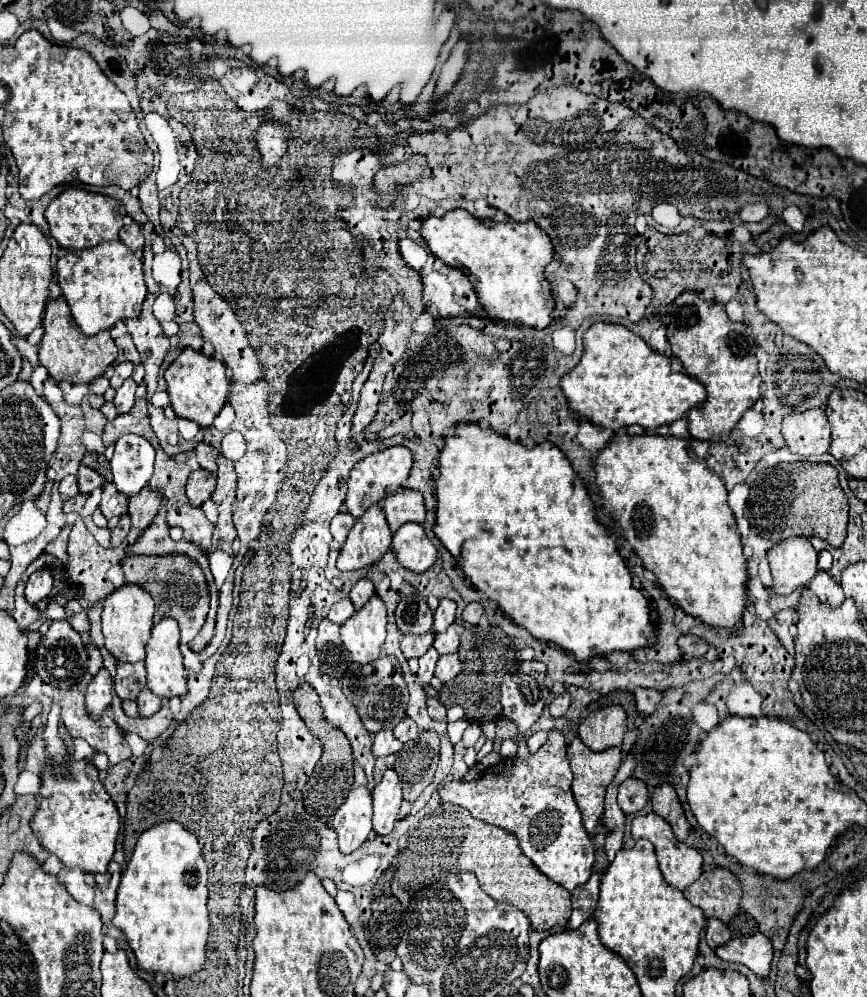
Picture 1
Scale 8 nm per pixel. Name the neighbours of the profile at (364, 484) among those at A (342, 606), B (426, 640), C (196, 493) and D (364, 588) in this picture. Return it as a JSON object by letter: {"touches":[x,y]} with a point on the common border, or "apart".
{"A":"apart","B":"apart","C":"apart","D":"apart"}

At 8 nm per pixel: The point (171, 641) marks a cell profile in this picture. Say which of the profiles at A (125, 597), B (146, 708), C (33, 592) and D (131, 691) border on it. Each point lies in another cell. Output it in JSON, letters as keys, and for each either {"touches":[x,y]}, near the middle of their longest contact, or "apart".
{"A":{"touches":[147,642]},"B":{"touches":[154,693]},"C":"apart","D":{"touches":[146,673]}}

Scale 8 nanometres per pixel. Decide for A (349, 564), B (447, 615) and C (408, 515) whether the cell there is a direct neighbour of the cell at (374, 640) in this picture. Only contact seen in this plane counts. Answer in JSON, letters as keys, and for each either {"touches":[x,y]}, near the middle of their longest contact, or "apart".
{"A":"apart","B":"apart","C":"apart"}

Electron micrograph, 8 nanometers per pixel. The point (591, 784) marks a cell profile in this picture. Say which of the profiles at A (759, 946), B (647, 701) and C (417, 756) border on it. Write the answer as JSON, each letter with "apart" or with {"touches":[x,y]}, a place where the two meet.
{"A":"apart","B":"apart","C":"apart"}

